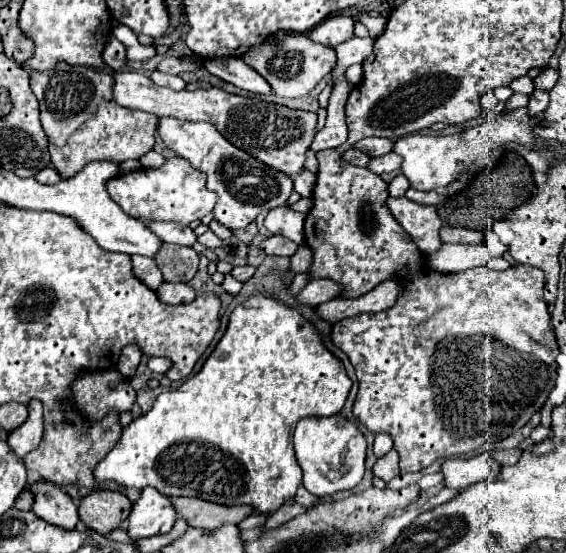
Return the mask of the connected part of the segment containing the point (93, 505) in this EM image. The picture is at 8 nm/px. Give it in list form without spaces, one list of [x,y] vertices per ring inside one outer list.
[[[93,491],[81,499],[79,519],[87,529],[107,535],[117,529],[131,511],[131,501],[119,491]]]

